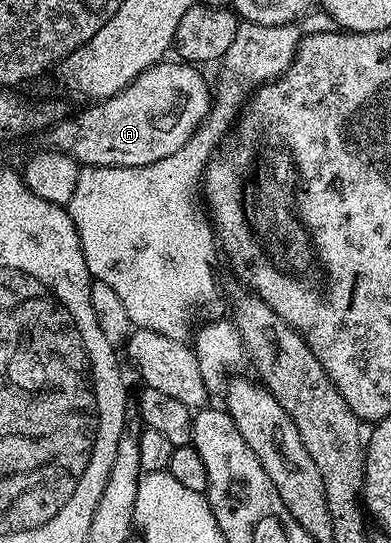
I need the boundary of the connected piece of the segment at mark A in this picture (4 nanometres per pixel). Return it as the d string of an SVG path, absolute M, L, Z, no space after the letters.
M164 61L155 64L145 73L138 75L121 93L102 102L92 102L88 111L77 112L71 123L67 119L61 120L59 124L56 122L46 132L47 139L51 142L48 144L54 150L69 152L71 158L83 167L141 167L177 152L210 113L212 88L203 80L203 75L199 72L202 70L198 66L182 61L174 62Z

